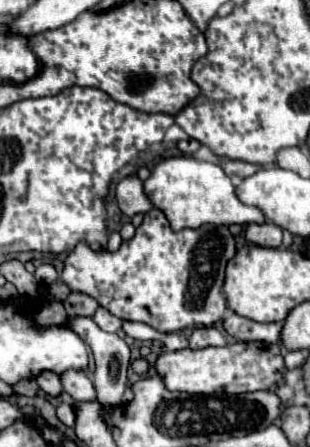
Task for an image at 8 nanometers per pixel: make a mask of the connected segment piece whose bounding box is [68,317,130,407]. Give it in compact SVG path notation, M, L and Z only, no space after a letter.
M74 317L68 321L68 327L80 335L82 341L86 341L92 351L94 351L94 361L96 361L96 371L94 371L94 389L96 389L96 397L104 407L118 407L122 401L122 393L128 385L126 381L126 371L130 365L130 349L124 343L124 339L120 339L116 333L106 333L102 331L92 317Z

